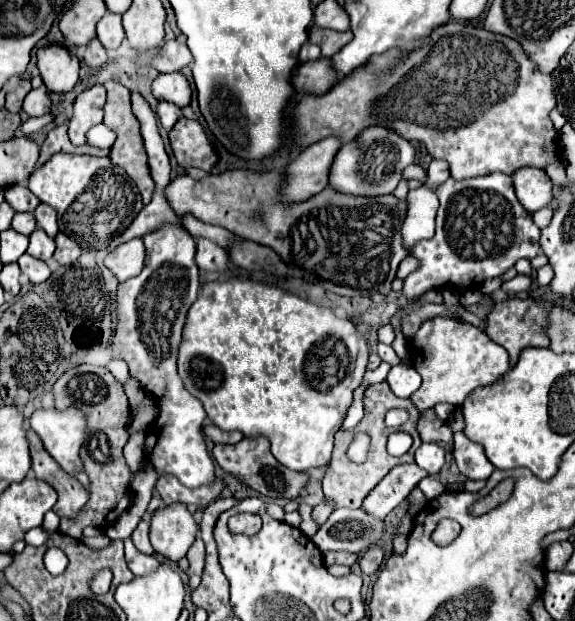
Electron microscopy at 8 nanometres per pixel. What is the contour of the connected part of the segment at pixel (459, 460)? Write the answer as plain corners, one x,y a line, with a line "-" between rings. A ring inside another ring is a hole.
455,433
453,439
455,439
453,457
455,457
455,463
457,463
459,471
467,479
489,479
489,475
493,473
495,467
485,457
483,447
469,441
463,433

